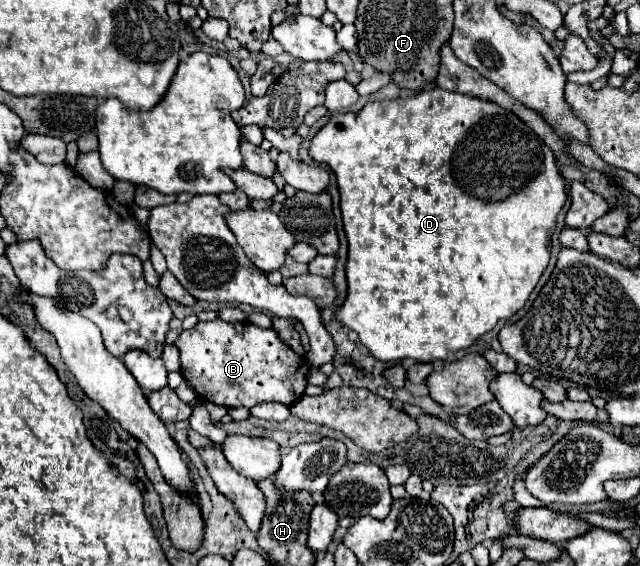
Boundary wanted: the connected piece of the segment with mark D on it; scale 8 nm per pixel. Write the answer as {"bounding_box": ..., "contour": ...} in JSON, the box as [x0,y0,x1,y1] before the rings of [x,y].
{"bounding_box":[310,88,566,362],"contour":[[[430,88],[416,92],[408,98],[368,102],[360,112],[338,112],[328,124],[312,138],[310,156],[328,164],[336,174],[340,188],[340,208],[344,230],[348,236],[348,296],[336,318],[354,330],[368,352],[382,362],[396,362],[404,358],[414,358],[418,362],[446,360],[448,354],[472,346],[482,334],[490,332],[500,318],[510,318],[528,300],[530,292],[538,284],[542,272],[550,260],[550,236],[556,228],[556,216],[566,202],[566,182],[558,170],[556,156],[552,148],[528,128],[514,112],[476,96],[466,96],[458,92],[448,92],[442,88]]]}

